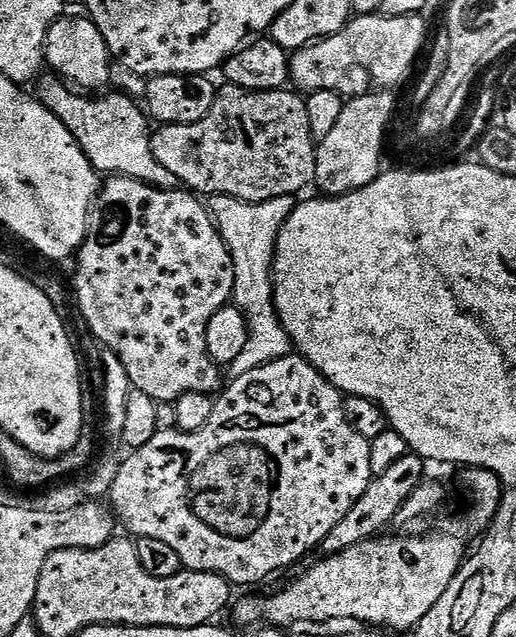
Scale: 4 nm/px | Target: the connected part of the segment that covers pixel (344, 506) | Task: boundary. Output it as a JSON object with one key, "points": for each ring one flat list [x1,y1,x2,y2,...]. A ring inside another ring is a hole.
{"points":[[291,355,278,358,233,378,230,383,230,389,221,390,220,396,214,402,212,419,208,419,208,423,204,423,200,431,182,433,179,429,160,429,156,436,144,443,144,447,133,450,119,468,108,501,121,524,123,521,134,532,135,538,161,539,168,543,168,547,172,547,172,551,180,555,187,570,218,573,235,586,254,585,257,581,296,564,305,553,317,550,322,540,332,531,332,527,336,527,336,523,340,523,340,519,348,515,356,499,360,499,360,495,368,491,374,472,370,462,370,442,364,439,364,435,360,435,360,431,356,431,356,427,352,427,352,423,348,423,342,406,343,394,305,357]]}

